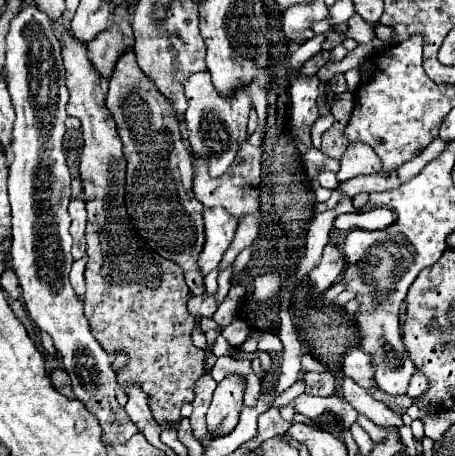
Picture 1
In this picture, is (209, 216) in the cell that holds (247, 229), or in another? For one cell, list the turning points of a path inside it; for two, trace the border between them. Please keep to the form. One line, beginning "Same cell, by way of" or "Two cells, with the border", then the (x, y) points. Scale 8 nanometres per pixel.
Two cells, with the border (219, 266), (222, 257), (224, 256), (224, 253), (232, 244), (232, 239), (234, 238), (236, 229), (238, 228), (238, 221)

